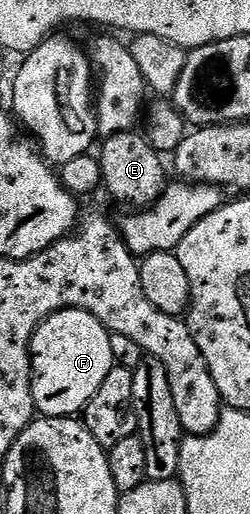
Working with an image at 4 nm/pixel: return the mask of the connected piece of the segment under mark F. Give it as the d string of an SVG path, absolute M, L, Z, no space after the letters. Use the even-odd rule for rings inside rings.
M60 310L51 314L32 337L32 395L37 411L46 418L70 418L79 415L102 380L112 370L114 352L110 352L110 331L85 310Z

